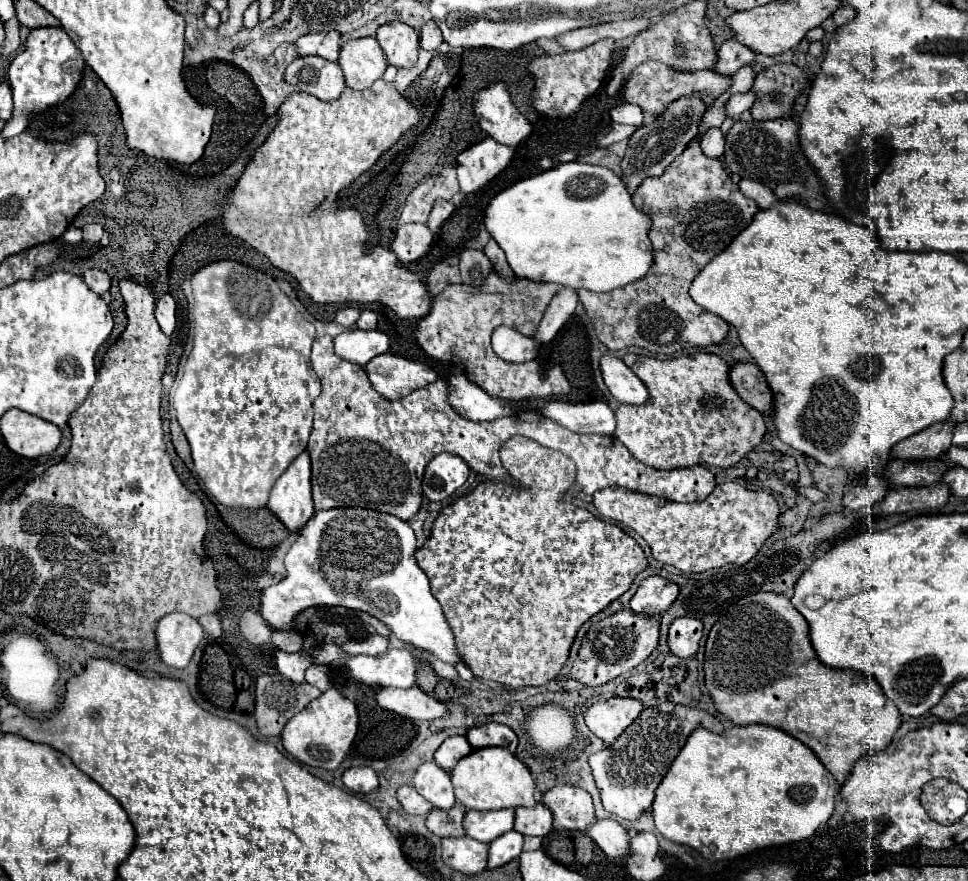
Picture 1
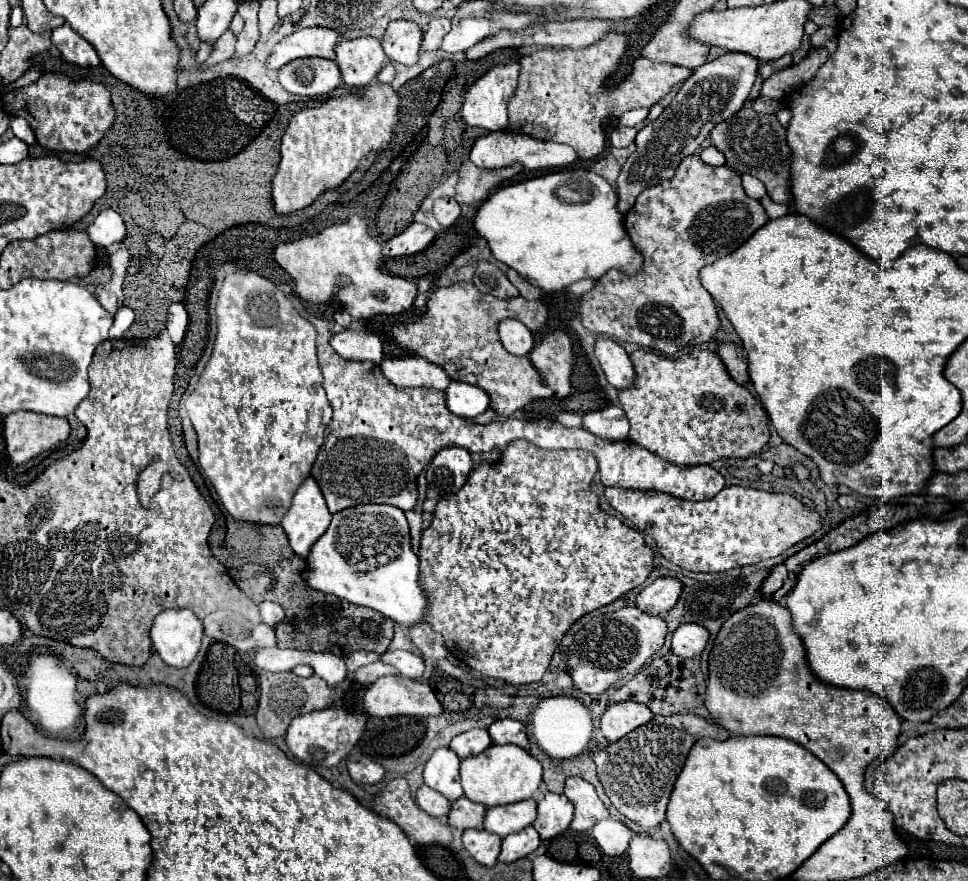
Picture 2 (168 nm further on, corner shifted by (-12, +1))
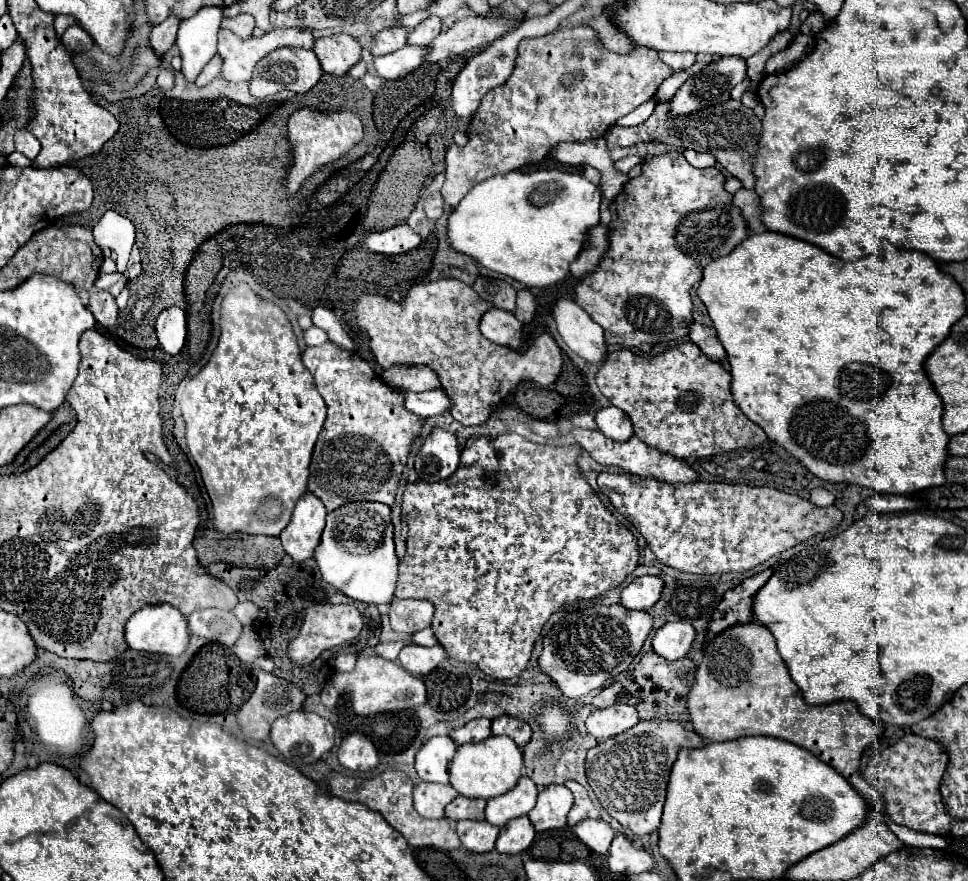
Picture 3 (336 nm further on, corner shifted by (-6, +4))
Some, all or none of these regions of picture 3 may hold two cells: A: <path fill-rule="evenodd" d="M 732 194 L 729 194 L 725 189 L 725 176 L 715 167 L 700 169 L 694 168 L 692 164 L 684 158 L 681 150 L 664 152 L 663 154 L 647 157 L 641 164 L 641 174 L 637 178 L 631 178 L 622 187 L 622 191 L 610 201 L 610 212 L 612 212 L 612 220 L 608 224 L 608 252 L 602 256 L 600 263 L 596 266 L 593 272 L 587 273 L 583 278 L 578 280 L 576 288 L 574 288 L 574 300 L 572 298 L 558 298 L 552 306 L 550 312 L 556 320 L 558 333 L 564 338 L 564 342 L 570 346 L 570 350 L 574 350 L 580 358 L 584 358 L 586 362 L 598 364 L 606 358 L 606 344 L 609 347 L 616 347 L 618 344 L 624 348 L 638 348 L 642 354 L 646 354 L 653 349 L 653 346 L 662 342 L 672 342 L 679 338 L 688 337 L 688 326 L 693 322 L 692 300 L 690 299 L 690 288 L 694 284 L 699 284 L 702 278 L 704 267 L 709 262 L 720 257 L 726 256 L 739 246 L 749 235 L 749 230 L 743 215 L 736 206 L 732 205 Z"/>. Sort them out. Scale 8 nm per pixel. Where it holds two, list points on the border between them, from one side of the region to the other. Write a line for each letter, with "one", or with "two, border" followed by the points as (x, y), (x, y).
A: two, border (573, 300), (601, 327), (603, 339), (606, 343)

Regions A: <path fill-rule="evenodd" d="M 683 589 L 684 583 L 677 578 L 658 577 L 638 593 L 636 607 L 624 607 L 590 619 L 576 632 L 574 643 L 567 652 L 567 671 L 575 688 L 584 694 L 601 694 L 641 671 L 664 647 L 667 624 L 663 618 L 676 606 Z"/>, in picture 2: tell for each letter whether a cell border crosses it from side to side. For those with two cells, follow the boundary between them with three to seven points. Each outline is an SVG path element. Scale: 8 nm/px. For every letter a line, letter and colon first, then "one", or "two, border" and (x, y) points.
A: two, border (636, 607), (649, 614), (659, 615), (662, 618)

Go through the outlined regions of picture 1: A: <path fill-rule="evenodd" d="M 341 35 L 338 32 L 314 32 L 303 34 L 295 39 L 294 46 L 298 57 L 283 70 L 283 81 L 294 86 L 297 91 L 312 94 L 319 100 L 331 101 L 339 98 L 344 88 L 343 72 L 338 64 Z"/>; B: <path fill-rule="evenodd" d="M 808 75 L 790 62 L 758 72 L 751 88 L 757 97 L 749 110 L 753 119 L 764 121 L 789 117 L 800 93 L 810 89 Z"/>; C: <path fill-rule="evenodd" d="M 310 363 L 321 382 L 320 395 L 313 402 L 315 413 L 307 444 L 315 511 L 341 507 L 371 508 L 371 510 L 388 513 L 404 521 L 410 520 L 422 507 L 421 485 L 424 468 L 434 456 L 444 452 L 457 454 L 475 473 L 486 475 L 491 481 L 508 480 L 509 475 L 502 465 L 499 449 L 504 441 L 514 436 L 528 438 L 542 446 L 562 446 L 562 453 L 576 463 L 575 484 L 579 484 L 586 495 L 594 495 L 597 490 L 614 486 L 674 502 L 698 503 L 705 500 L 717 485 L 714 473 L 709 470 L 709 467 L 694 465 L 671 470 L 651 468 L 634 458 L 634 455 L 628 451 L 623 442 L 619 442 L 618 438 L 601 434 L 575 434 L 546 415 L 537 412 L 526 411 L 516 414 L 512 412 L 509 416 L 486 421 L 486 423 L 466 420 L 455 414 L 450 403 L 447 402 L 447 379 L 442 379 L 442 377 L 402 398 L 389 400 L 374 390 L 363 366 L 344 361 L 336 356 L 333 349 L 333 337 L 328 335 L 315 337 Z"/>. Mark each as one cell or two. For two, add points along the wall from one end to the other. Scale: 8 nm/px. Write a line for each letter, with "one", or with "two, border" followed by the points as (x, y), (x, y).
A: two, border (298, 57), (300, 55), (317, 55), (325, 59), (337, 61)
B: one
C: one

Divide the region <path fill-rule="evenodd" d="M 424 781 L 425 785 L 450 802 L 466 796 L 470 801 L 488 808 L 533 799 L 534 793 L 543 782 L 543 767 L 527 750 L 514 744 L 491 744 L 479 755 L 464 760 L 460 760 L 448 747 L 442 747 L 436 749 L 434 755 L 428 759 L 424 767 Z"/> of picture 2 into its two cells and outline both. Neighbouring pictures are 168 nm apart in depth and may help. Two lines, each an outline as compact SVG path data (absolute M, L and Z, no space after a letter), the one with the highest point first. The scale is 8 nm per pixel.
M491 744L479 755L461 760L459 772L464 796L487 808L533 799L534 793L543 782L543 767L540 761L514 744Z
M448 747L436 749L424 767L425 785L434 789L448 801L453 802L464 796L459 772L460 758Z

